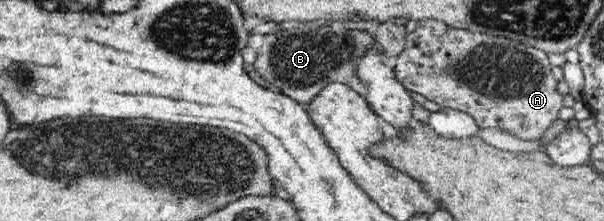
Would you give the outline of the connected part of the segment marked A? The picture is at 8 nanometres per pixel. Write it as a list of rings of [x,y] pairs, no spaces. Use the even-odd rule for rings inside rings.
[[[425,19],[419,21],[415,30],[409,32],[407,36],[407,47],[403,56],[397,60],[397,77],[405,83],[405,87],[410,91],[419,92],[419,94],[425,95],[428,99],[435,101],[440,106],[446,106],[454,108],[455,110],[465,111],[477,120],[480,128],[496,127],[502,130],[507,130],[511,134],[519,136],[525,140],[540,139],[547,134],[547,130],[553,126],[555,120],[559,120],[561,116],[561,110],[565,108],[565,96],[563,91],[559,89],[559,78],[555,76],[555,66],[549,58],[547,50],[541,50],[528,45],[520,44],[516,41],[511,41],[502,37],[492,36],[489,34],[483,34],[481,32],[469,31],[461,28],[455,28],[448,25],[443,21],[436,21],[435,19]]]

